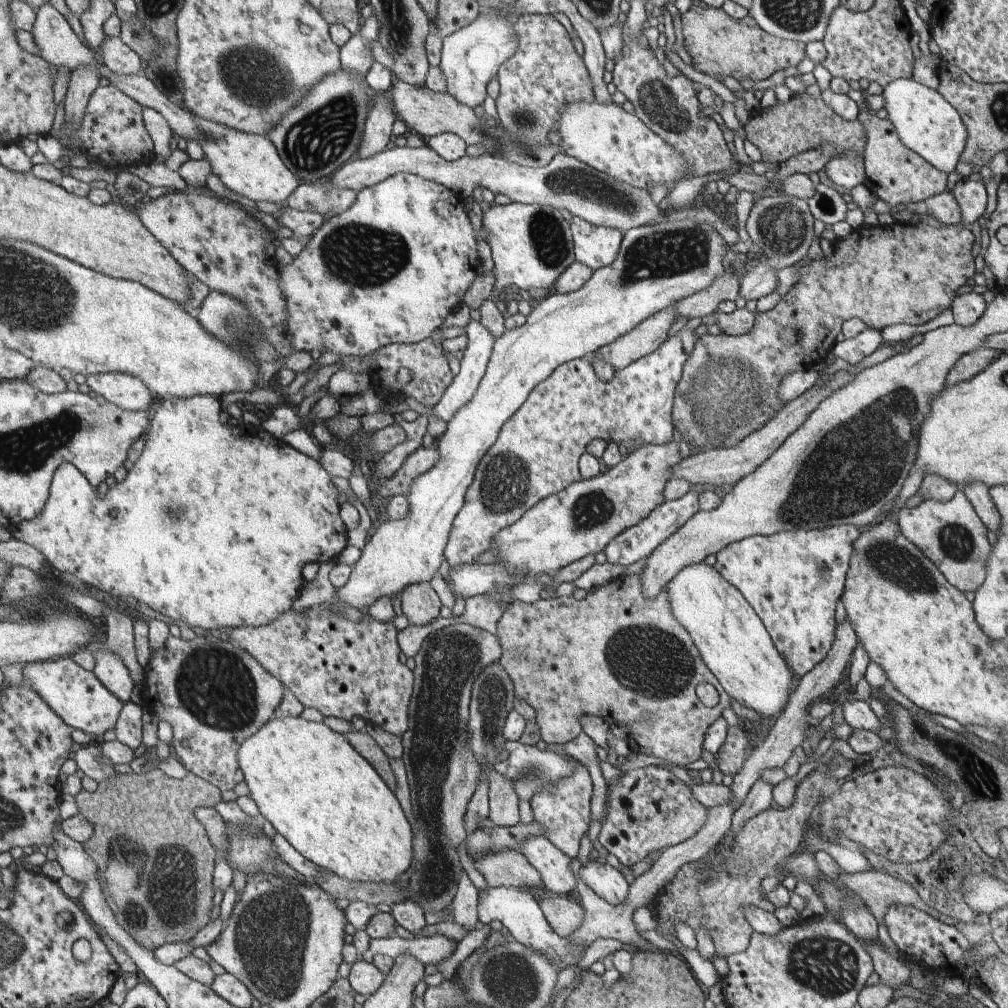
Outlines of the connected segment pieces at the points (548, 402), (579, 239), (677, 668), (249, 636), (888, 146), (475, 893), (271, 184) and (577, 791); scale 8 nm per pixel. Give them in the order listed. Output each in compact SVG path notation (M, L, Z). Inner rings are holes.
M683 327L676 335L666 339L657 351L622 370L615 370L612 380L608 382L602 382L596 376L590 359L585 357L557 366L552 375L530 391L526 402L501 428L497 442L486 451L478 464L476 478L465 495L465 504L453 520L452 534L445 548L448 564L456 568L462 564L477 563L478 558L491 549L490 544L502 529L512 526L542 499L582 480L581 472L578 472L578 458L584 455L588 442L594 438L602 438L607 443L642 440L652 445L670 444L674 440L673 406L677 386L696 344L695 330Z
M573 217L570 223L576 246L576 262L581 262L595 271L610 266L617 259L624 238L623 232L590 224L578 217Z
M639 574L620 576L618 579L607 582L604 586L598 586L598 588L589 590L588 594L581 600L576 600L573 596L540 598L533 603L515 600L512 604L509 604L499 618L496 636L501 643L502 649L498 664L502 666L502 670L506 671L508 678L512 680L512 684L520 682L520 686L524 686L522 682L526 682L524 690L520 690L520 692L516 692L518 686L513 686L513 693L518 694L518 698L520 697L525 700L527 704L530 704L534 708L541 738L547 744L565 743L569 740L577 739L583 731L580 724L581 716L593 714L609 722L624 724L630 730L627 742L632 752L640 752L640 754L646 754L646 756L656 756L656 758L667 760L672 765L686 766L686 764L690 764L690 762L692 763L701 758L706 729L722 716L724 708L730 707L731 696L722 688L716 674L705 663L705 659L701 656L701 652L698 652L697 645L694 644L690 633L686 632L685 625L673 615L669 592L666 592L664 589L660 595L650 600L649 597L645 596L644 585L641 583L641 576ZM702 682L709 682L719 692L719 702L716 706L705 706L696 695L696 685Z
M322 604L314 605L304 612L296 612L292 608L273 623L259 627L227 629L222 635L240 644L242 649L255 657L286 688L290 688L304 707L316 708L326 721L330 716L342 718L346 722L352 716L362 716L367 722L384 727L401 738L409 730L409 705L413 698L414 674L406 664L400 662L400 636L393 621L374 620L365 612L360 622L352 622L345 616L338 616L336 612L324 608Z
M867 112L858 113L858 120L862 120L866 130L867 146L864 148L865 176L877 190L880 201L886 202L888 206L900 206L900 204L914 204L940 194L948 188L948 175L930 162L926 162L919 154L906 148L890 119L879 119L875 115L867 117Z
M462 872L452 906L452 919L450 921L464 926L466 932L476 928L478 924L479 890L474 886L466 872Z
M194 114L200 136L196 138L204 151L204 160L211 166L212 174L232 192L240 194L254 202L284 203L302 182L297 175L281 160L277 147L268 136L246 133L206 120Z
M576 764L576 770L572 776L562 778L558 784L552 784L552 788L542 790L534 794L530 800L534 821L546 828L544 837L552 841L566 856L576 857L578 846L586 830L590 828L590 796L592 796L592 781L589 769L584 765Z

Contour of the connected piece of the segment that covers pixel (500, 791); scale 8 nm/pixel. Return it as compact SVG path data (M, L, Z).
M495 769L490 772L489 823L499 827L516 826L520 823L518 811L519 798L512 786L506 782L506 776L498 774Z

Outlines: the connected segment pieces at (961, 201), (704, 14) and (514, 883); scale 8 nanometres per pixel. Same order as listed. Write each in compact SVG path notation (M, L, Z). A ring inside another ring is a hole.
M961 178L950 191L955 195L956 202L960 207L962 224L977 224L978 218L986 212L988 200L987 190L982 181Z
M691 4L689 9L681 14L681 20L684 36L683 45L692 58L693 68L699 72L704 71L707 73L708 68L714 70L714 72L724 70L724 72L722 72L724 76L732 76L733 79L736 79L739 82L746 79L754 80L756 82L758 80L766 79L780 70L798 66L805 57L805 43L779 39L773 35L769 35L758 26L756 20L749 14L741 19L735 19L728 16L722 8L704 9Z
M521 851L488 852L486 856L476 858L474 865L490 887L544 889L544 880L540 872L528 862L528 858Z

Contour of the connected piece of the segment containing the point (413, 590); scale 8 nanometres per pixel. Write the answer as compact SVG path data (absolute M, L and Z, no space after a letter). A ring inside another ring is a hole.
M429 582L413 584L400 595L404 616L412 626L432 624L440 614L440 598Z

